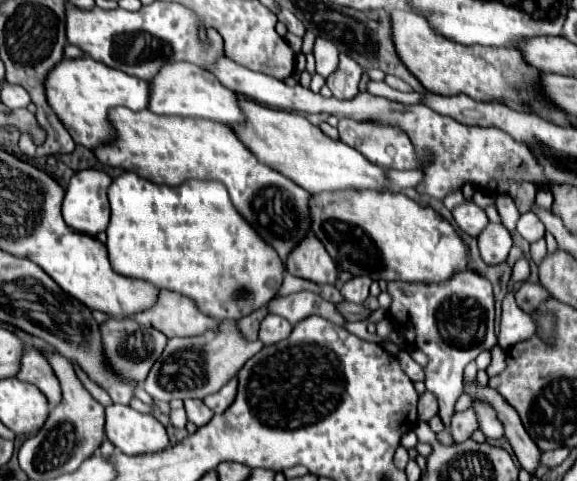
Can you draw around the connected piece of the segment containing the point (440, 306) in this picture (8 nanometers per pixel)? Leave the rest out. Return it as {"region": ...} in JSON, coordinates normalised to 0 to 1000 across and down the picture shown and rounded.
{"region":[[[806,561],[785,578],[785,586],[764,586],[764,595],[709,595],[705,586],[674,586],[671,607],[681,628],[674,657],[698,694],[702,711],[740,736],[737,802],[761,832],[761,865],[778,881],[785,844],[802,819],[802,769],[834,732],[851,728],[861,715],[854,686],[858,624],[847,582]]]}

